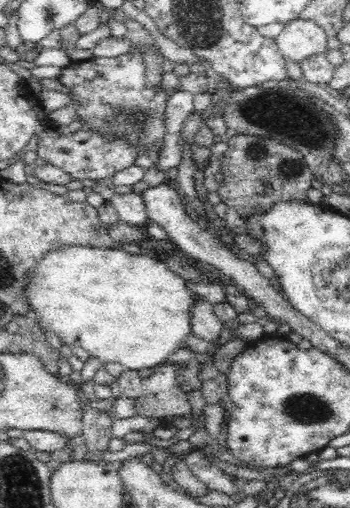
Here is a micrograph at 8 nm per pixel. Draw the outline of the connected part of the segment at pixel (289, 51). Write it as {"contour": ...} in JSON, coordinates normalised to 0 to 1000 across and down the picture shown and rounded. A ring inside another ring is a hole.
{"contour":[[[846,35],[814,47],[803,65],[786,73],[786,83],[817,118],[854,126],[889,108],[934,106],[937,75],[897,41]]]}

